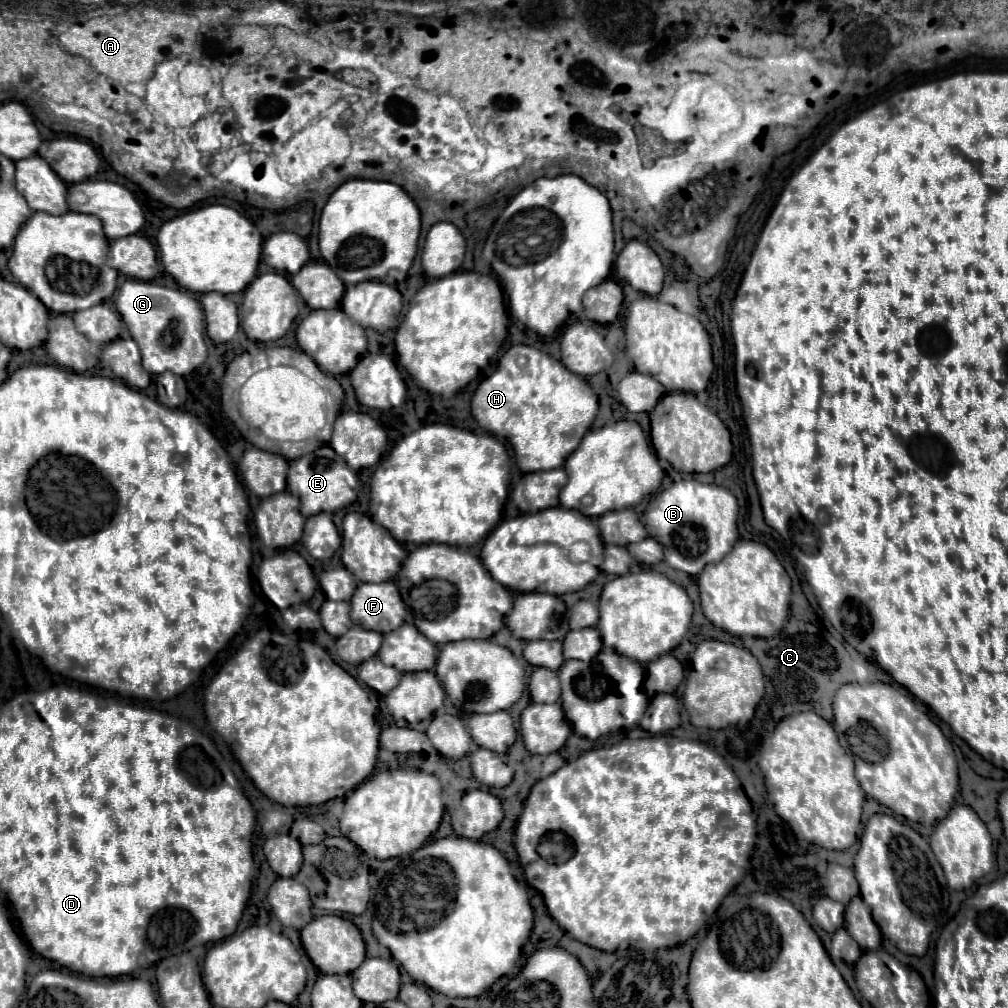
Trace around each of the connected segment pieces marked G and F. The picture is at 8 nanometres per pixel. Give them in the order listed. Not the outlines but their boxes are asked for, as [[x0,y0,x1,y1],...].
[[116,279,206,374],[350,582,406,634]]

